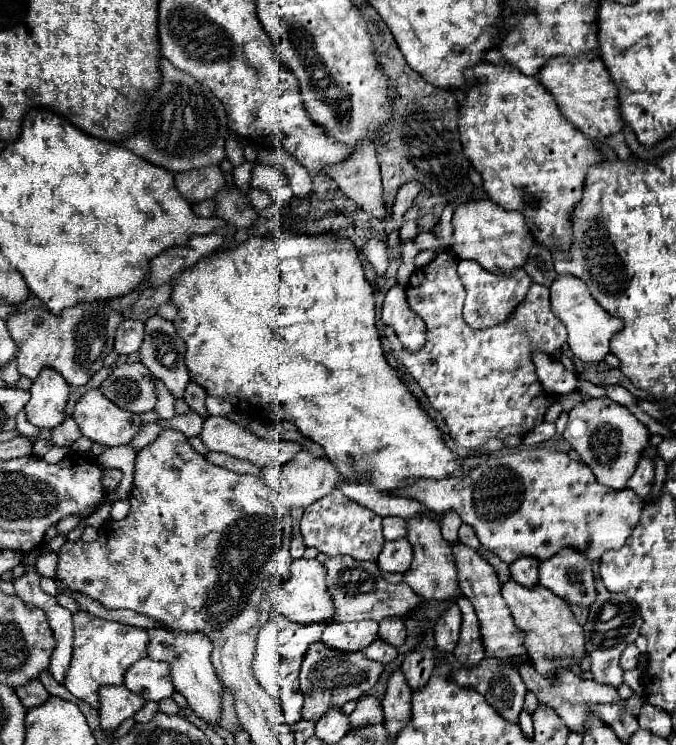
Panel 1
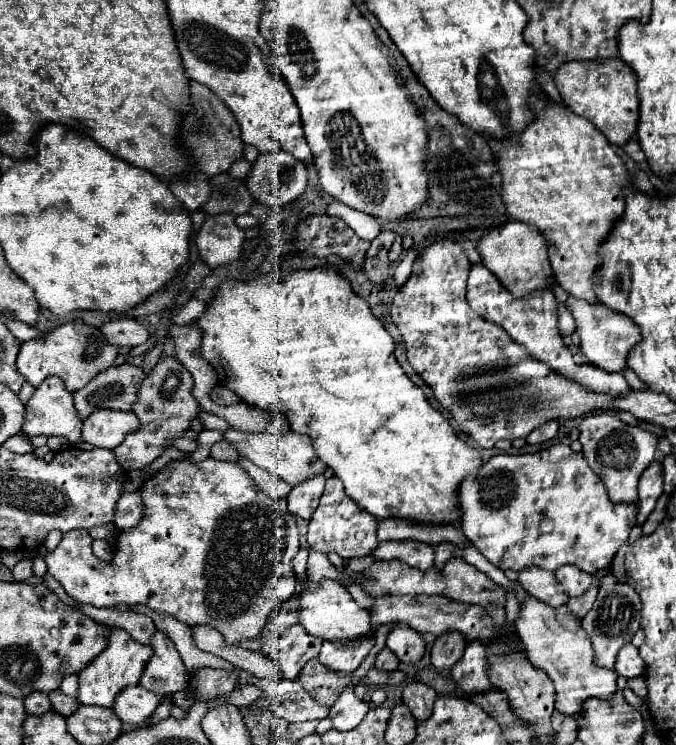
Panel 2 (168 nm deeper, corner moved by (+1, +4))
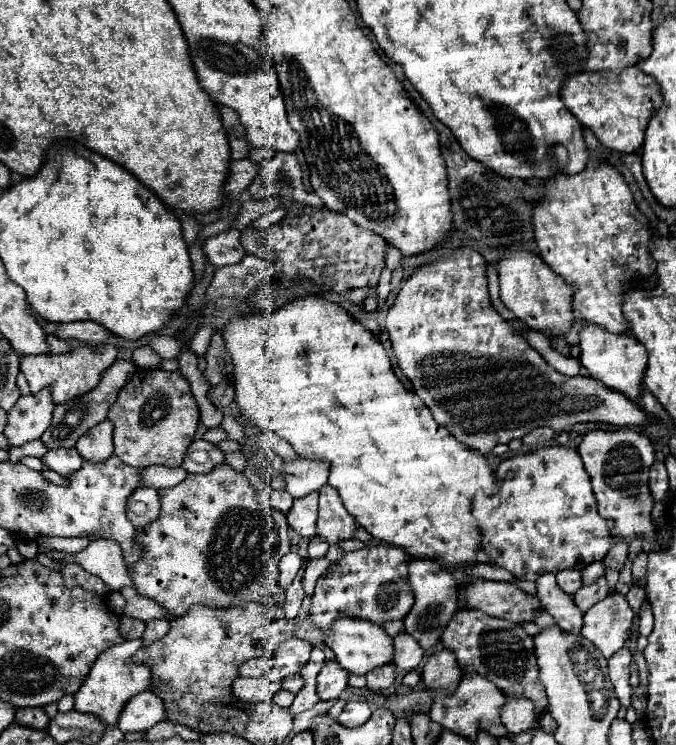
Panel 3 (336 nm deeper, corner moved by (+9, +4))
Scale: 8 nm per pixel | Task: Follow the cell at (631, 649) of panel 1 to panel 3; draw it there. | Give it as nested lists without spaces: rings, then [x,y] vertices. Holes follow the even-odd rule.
[[[620,648],[612,658],[608,658],[608,674],[614,684],[616,696],[624,708],[630,706],[632,698],[632,686],[630,686],[630,662],[632,654],[626,648]]]

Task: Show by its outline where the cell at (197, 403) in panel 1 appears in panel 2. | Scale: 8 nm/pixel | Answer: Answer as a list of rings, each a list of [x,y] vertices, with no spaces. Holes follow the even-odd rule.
[[[200,410],[198,412],[198,420],[204,424],[204,428],[208,428],[208,430],[226,430],[228,428],[228,424],[220,418],[220,416],[216,416],[216,414],[212,414],[212,412],[204,412],[204,410]]]

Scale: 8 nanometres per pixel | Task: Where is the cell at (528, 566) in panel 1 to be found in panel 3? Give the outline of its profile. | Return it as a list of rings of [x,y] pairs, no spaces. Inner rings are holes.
[[[554,574],[540,576],[536,580],[536,584],[538,584],[536,594],[540,594],[540,602],[544,602],[544,610],[556,618],[556,622],[562,630],[580,636],[580,630],[584,626],[584,622],[582,622],[584,614],[572,602],[572,598],[558,588]]]

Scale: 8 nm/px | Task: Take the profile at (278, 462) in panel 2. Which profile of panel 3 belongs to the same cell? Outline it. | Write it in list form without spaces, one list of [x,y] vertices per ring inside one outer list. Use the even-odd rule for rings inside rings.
[[[298,458],[294,462],[286,462],[288,466],[288,486],[286,490],[294,498],[304,498],[310,492],[320,492],[328,484],[330,464]]]

